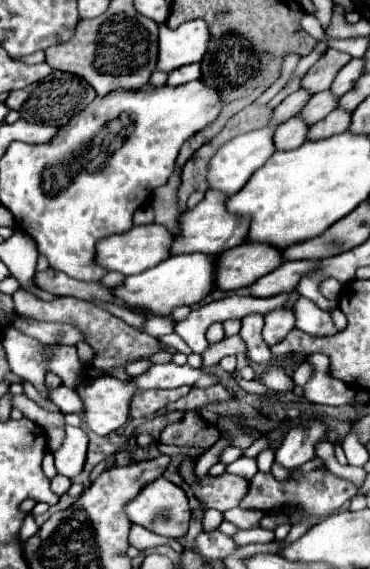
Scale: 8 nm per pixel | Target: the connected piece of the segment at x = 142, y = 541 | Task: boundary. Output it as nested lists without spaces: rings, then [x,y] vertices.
[[[137,524],[131,526],[129,542],[131,542],[131,546],[135,546],[137,550],[147,550],[147,548],[161,546],[161,544],[167,544],[167,540],[171,540],[171,538],[157,536],[157,534],[153,534],[151,530],[147,530],[147,528],[143,528],[143,526],[137,526]]]

